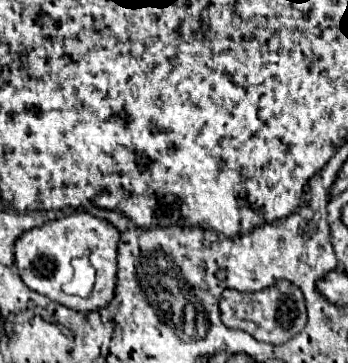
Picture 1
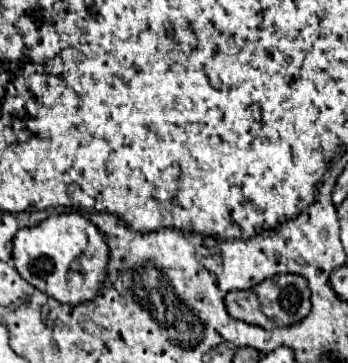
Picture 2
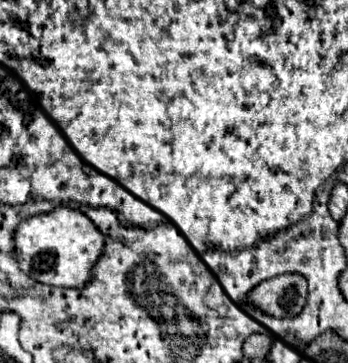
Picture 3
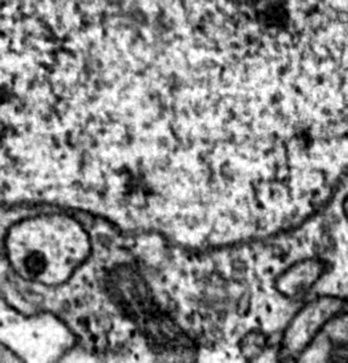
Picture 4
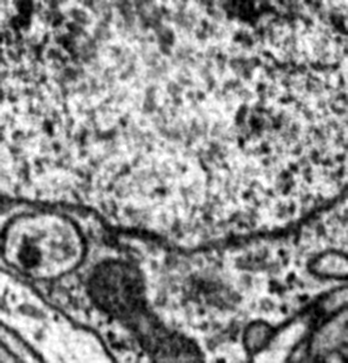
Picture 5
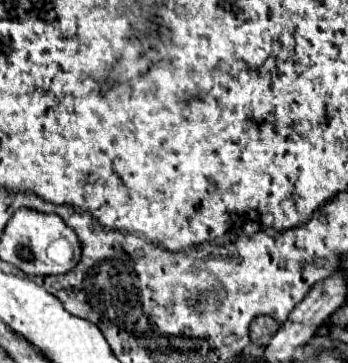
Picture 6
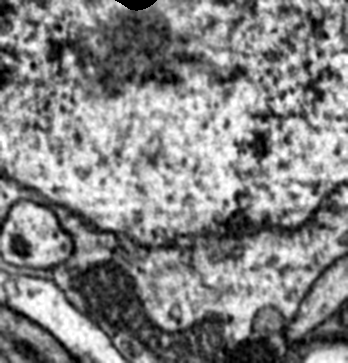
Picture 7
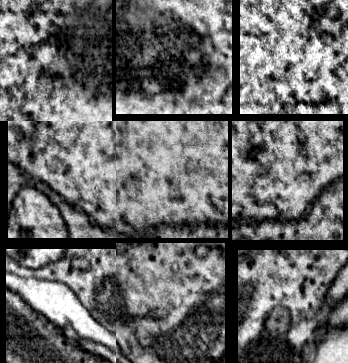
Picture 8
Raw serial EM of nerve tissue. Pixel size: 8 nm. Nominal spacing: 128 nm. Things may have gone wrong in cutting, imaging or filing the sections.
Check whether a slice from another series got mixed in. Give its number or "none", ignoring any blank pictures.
none

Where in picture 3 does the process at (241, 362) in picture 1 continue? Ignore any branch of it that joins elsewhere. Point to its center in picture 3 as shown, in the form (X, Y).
(256, 346)

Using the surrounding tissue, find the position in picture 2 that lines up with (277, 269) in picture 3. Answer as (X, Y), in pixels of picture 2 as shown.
(284, 263)

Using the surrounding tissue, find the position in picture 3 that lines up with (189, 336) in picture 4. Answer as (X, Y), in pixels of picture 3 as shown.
(194, 331)

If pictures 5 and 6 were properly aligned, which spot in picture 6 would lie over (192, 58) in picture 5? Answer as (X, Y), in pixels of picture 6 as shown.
(192, 58)

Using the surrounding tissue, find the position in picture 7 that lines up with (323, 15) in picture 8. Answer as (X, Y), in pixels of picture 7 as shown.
(316, 22)

